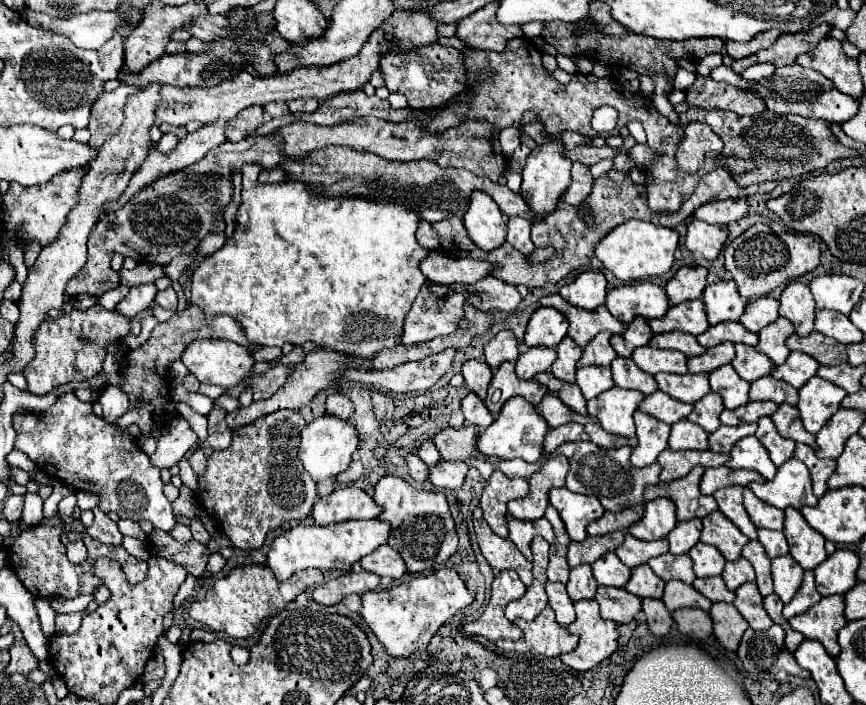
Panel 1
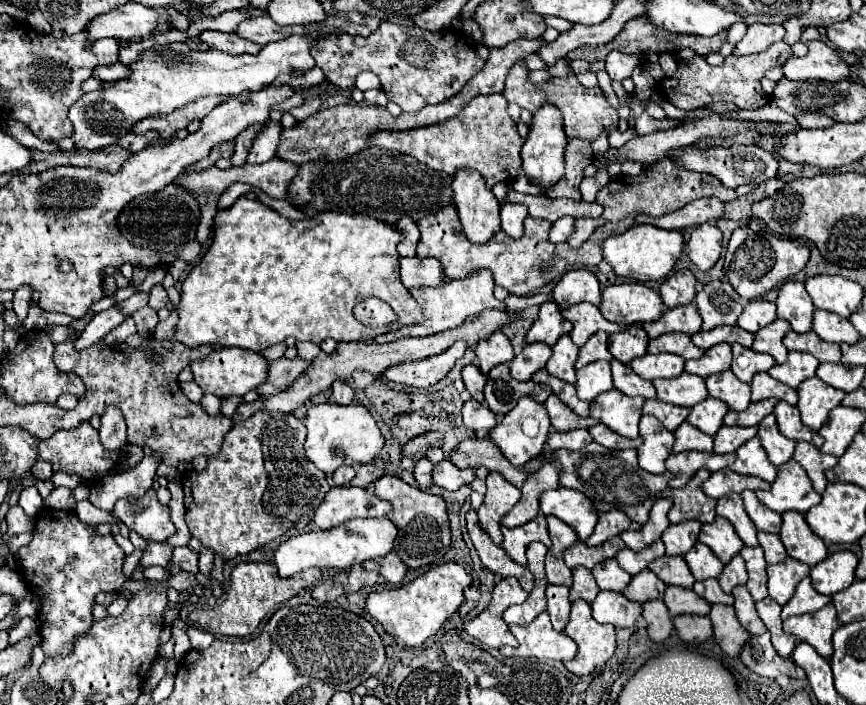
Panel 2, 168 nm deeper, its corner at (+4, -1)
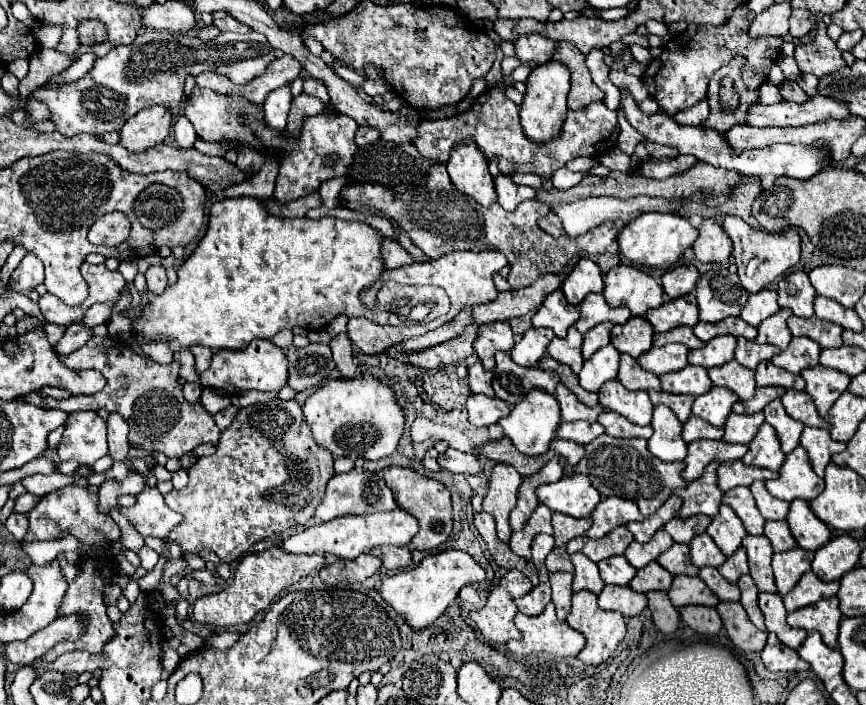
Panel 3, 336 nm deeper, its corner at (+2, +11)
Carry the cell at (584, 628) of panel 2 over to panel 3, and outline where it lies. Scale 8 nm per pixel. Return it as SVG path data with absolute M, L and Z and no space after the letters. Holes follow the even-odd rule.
M582 590L582 592L574 592L572 596L572 612L570 616L566 618L566 622L584 634L586 638L586 646L584 650L578 654L578 658L586 664L592 664L592 666L598 666L602 662L606 662L614 650L618 648L618 644L624 640L626 636L626 624L624 624L624 616L618 614L618 612L606 612L606 610L600 610L598 602L596 602L596 594L588 592L588 590Z

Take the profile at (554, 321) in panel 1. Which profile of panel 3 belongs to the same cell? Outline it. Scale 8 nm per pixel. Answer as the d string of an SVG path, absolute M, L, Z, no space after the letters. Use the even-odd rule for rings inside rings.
M556 290L552 294L548 294L542 302L542 306L538 308L538 312L532 316L532 324L536 328L552 328L554 334L558 338L566 336L566 330L576 324L576 320L580 318L580 312L576 306L572 306L562 290Z

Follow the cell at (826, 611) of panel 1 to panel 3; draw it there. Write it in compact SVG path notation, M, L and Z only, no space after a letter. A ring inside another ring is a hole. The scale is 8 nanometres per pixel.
M826 598L816 604L804 606L788 614L788 624L794 628L802 628L806 632L820 632L826 646L836 648L838 642L838 624L842 620L842 612L838 608L838 598Z

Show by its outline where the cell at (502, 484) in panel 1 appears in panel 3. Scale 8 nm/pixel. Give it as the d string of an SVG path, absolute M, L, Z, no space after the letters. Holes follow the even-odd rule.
M496 464L492 470L492 478L488 484L488 494L482 502L484 512L492 514L498 524L498 538L508 542L512 536L512 528L508 524L510 510L516 506L516 494L522 476L508 464Z

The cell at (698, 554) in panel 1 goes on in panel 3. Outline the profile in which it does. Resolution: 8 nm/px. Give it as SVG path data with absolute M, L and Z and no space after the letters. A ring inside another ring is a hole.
M706 532L696 536L690 542L690 556L692 556L692 564L698 568L704 568L704 566L718 568L726 560L726 556L720 552L720 548L714 544L714 540Z

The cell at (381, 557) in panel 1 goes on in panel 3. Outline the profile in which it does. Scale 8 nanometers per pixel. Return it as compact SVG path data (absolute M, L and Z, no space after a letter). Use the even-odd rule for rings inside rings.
M382 546L382 548L374 548L372 554L380 556L384 568L388 568L388 570L398 570L398 568L404 568L404 566L408 566L412 562L412 554L410 554L410 550L406 546L404 548Z

